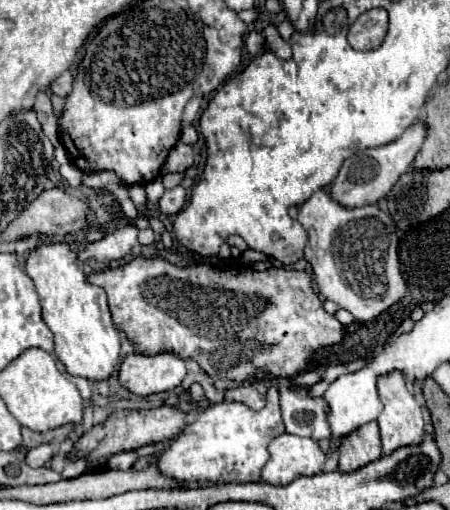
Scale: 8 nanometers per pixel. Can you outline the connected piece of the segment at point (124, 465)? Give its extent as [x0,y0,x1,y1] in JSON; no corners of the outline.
[107,452,139,470]

